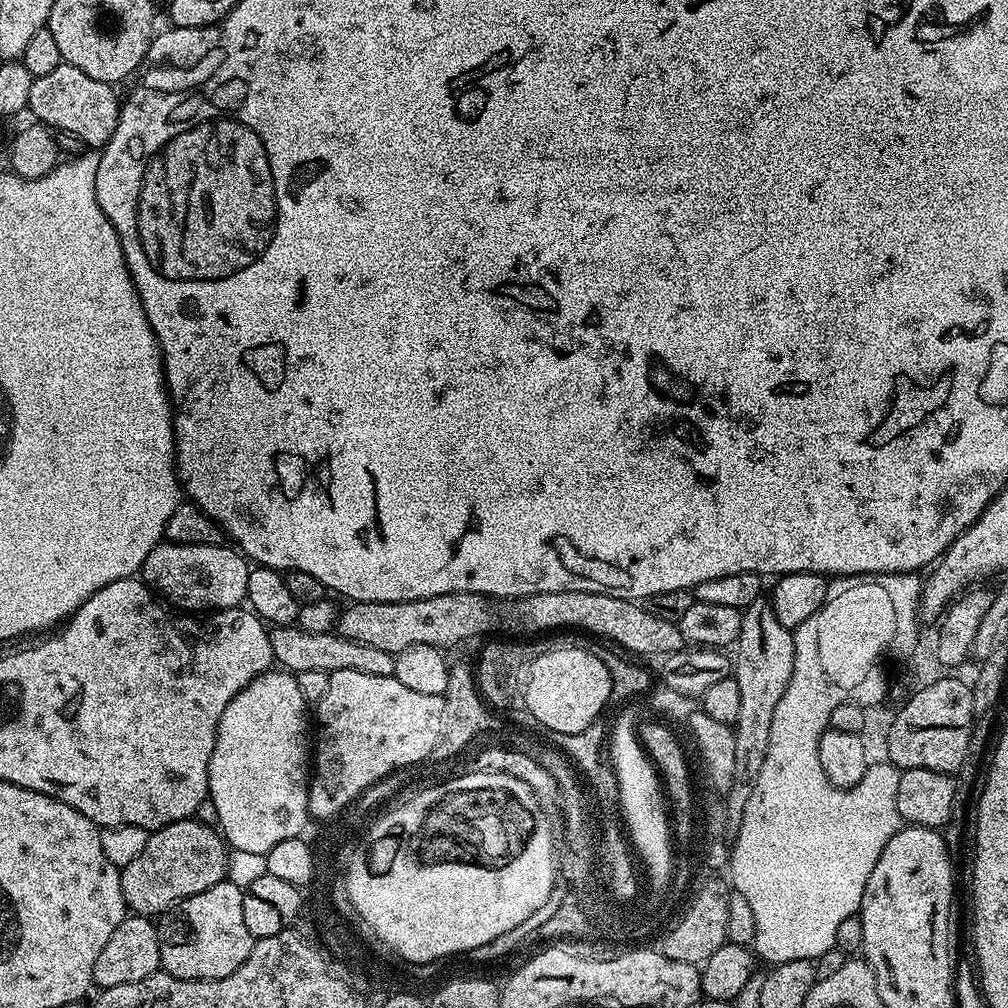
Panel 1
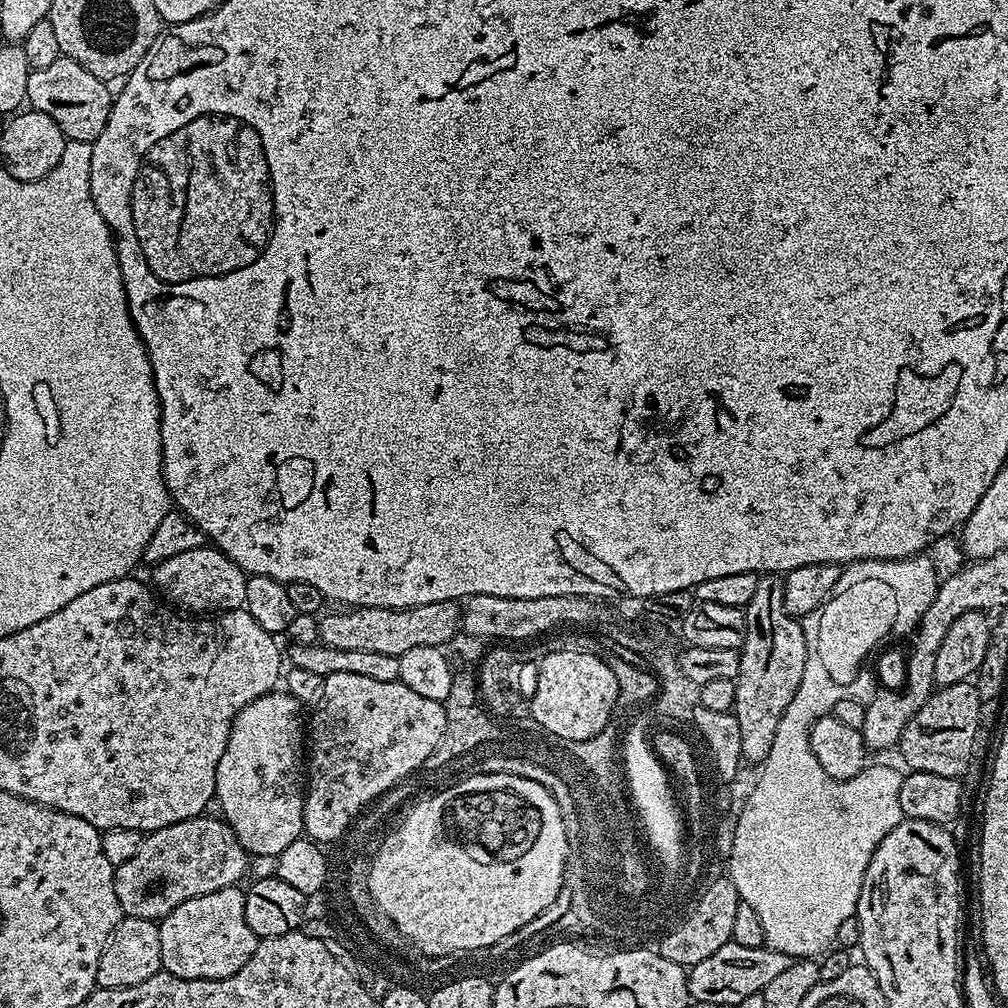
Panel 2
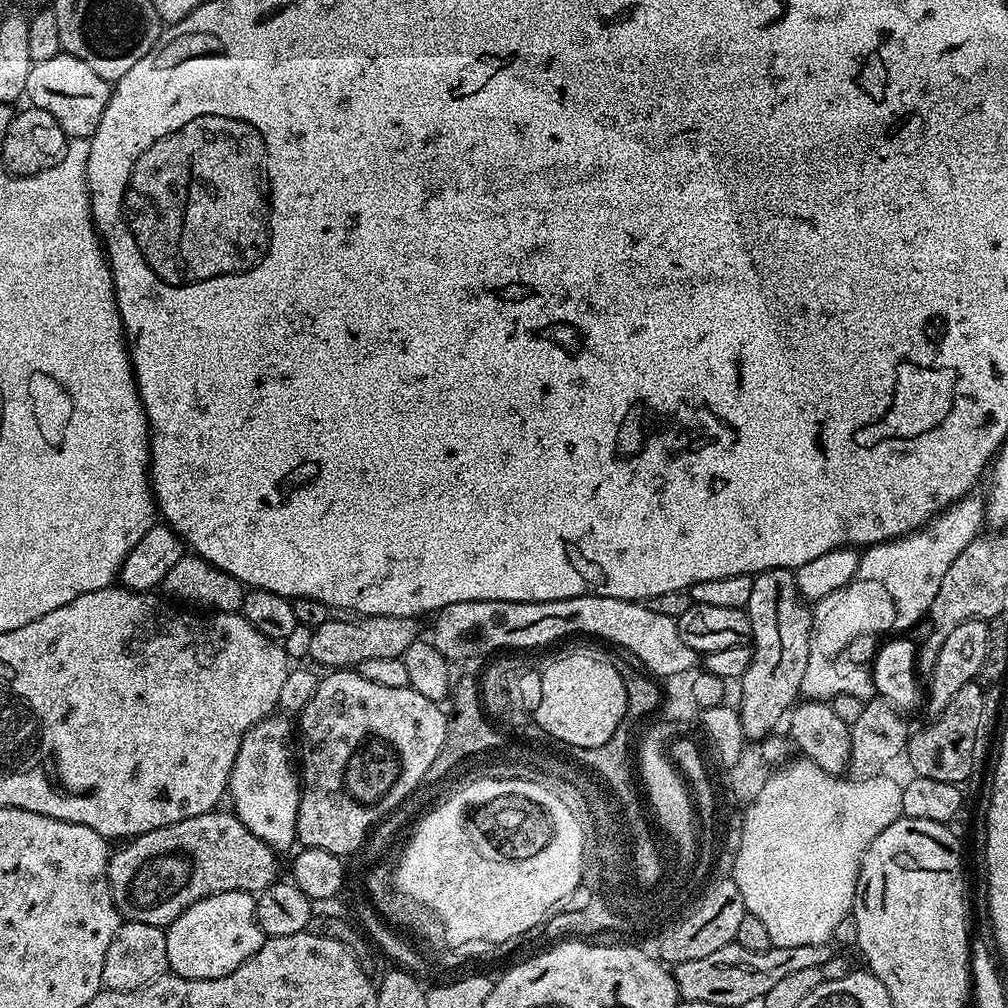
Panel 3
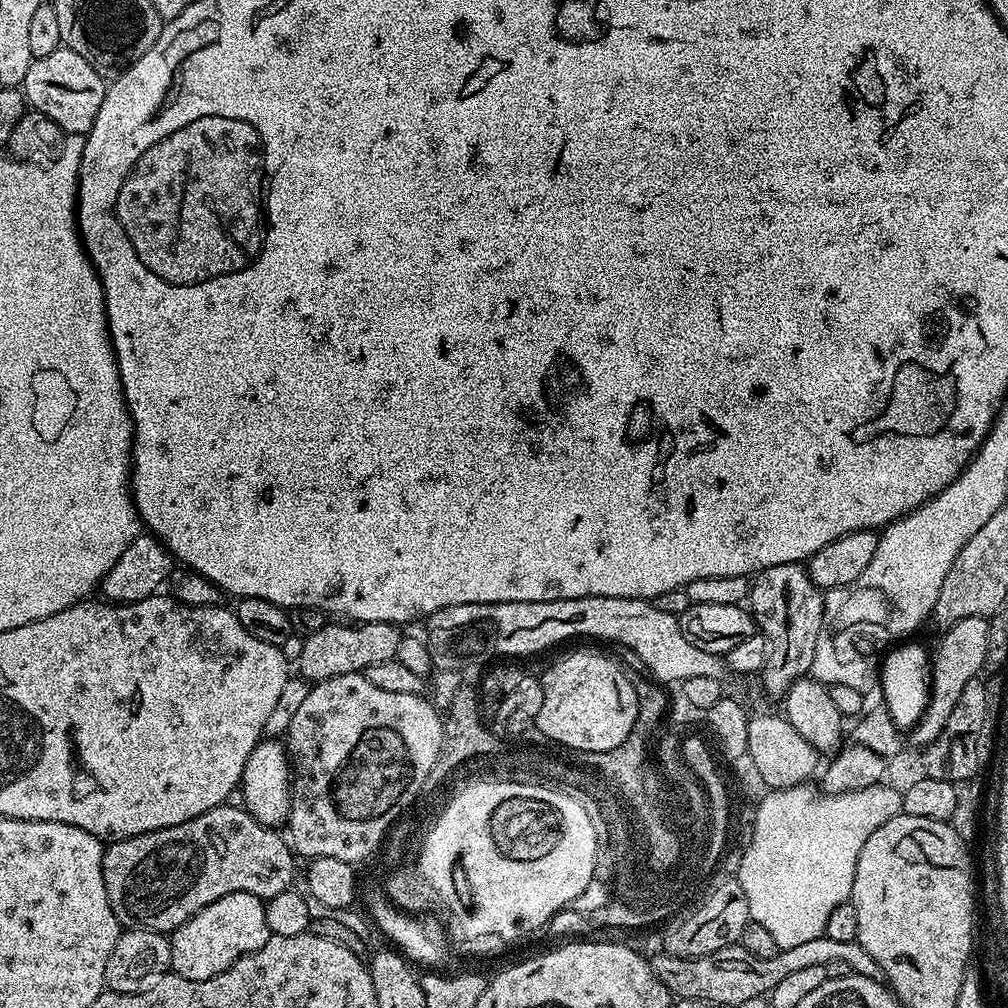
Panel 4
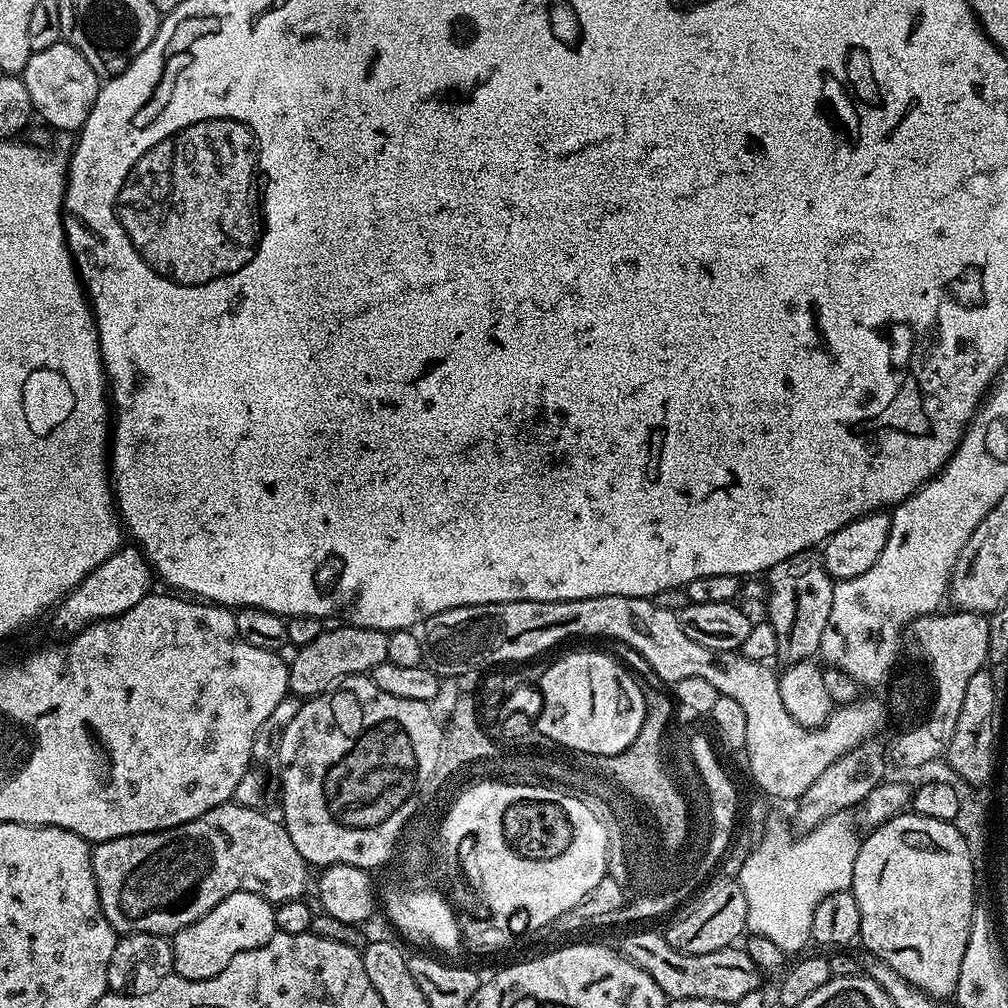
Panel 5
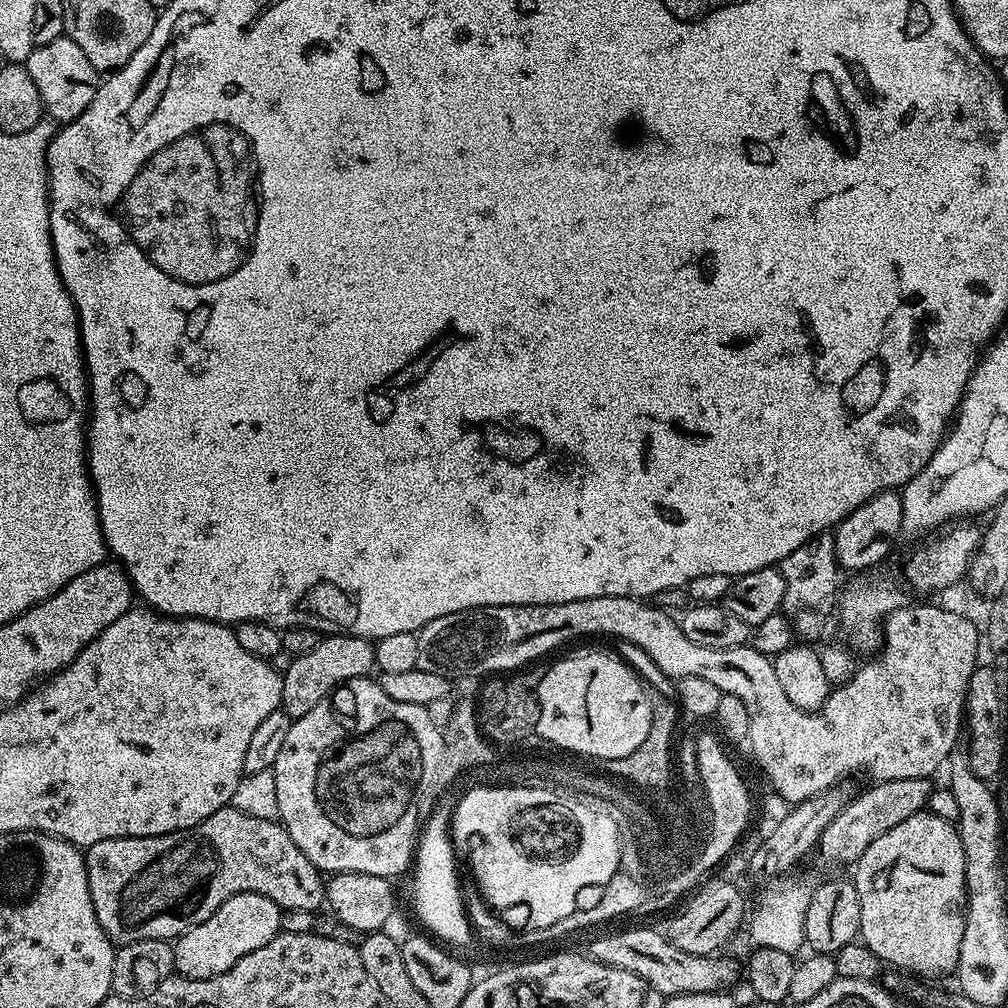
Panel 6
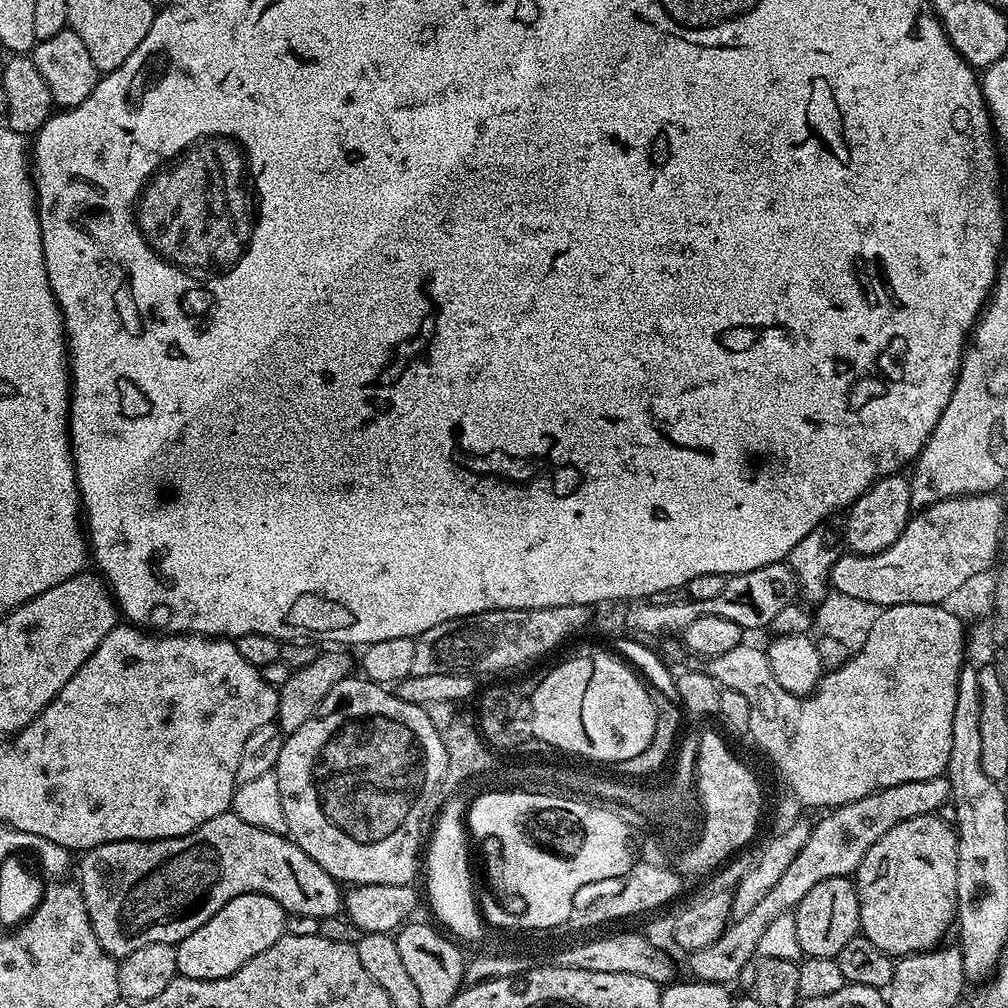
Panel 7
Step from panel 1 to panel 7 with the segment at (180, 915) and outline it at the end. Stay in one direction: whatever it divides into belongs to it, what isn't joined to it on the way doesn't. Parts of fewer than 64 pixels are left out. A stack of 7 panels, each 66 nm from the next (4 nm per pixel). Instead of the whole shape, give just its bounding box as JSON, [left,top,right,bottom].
[176,892,286,980]

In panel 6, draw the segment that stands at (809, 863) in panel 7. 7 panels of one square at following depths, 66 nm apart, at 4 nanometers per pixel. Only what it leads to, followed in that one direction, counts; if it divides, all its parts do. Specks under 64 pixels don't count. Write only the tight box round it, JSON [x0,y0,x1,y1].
[818,777,934,865]

